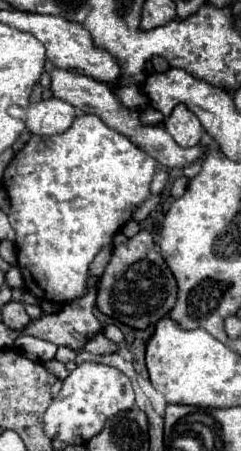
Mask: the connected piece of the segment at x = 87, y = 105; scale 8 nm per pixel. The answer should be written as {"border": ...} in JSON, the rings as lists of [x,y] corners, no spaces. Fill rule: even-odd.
{"border":[[[56,68],[50,76],[52,76],[52,94],[54,94],[54,98],[66,100],[68,104],[72,104],[74,108],[78,108],[84,114],[96,114],[108,128],[124,134],[132,144],[136,144],[140,150],[150,154],[158,164],[162,164],[166,168],[174,168],[174,166],[176,168],[184,168],[184,166],[204,158],[206,150],[202,146],[182,148],[182,146],[178,146],[174,142],[174,138],[166,132],[164,126],[160,126],[160,124],[144,124],[140,120],[140,112],[124,108],[120,104],[120,100],[114,96],[114,92],[110,90],[110,86],[106,86],[106,84],[94,80],[94,78],[88,78],[88,76],[76,74],[76,72],[68,72],[68,70],[60,70],[60,68]]]}

